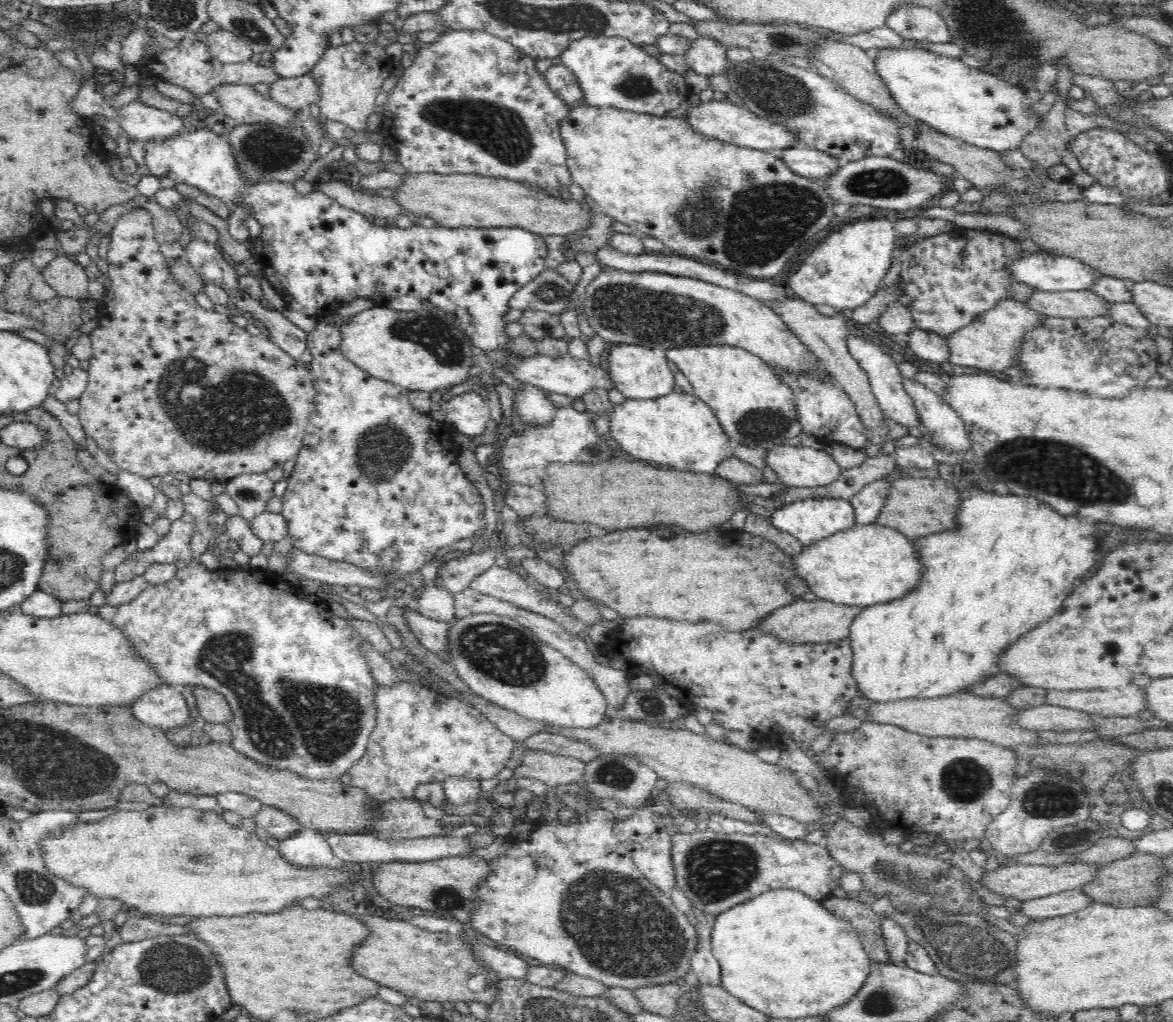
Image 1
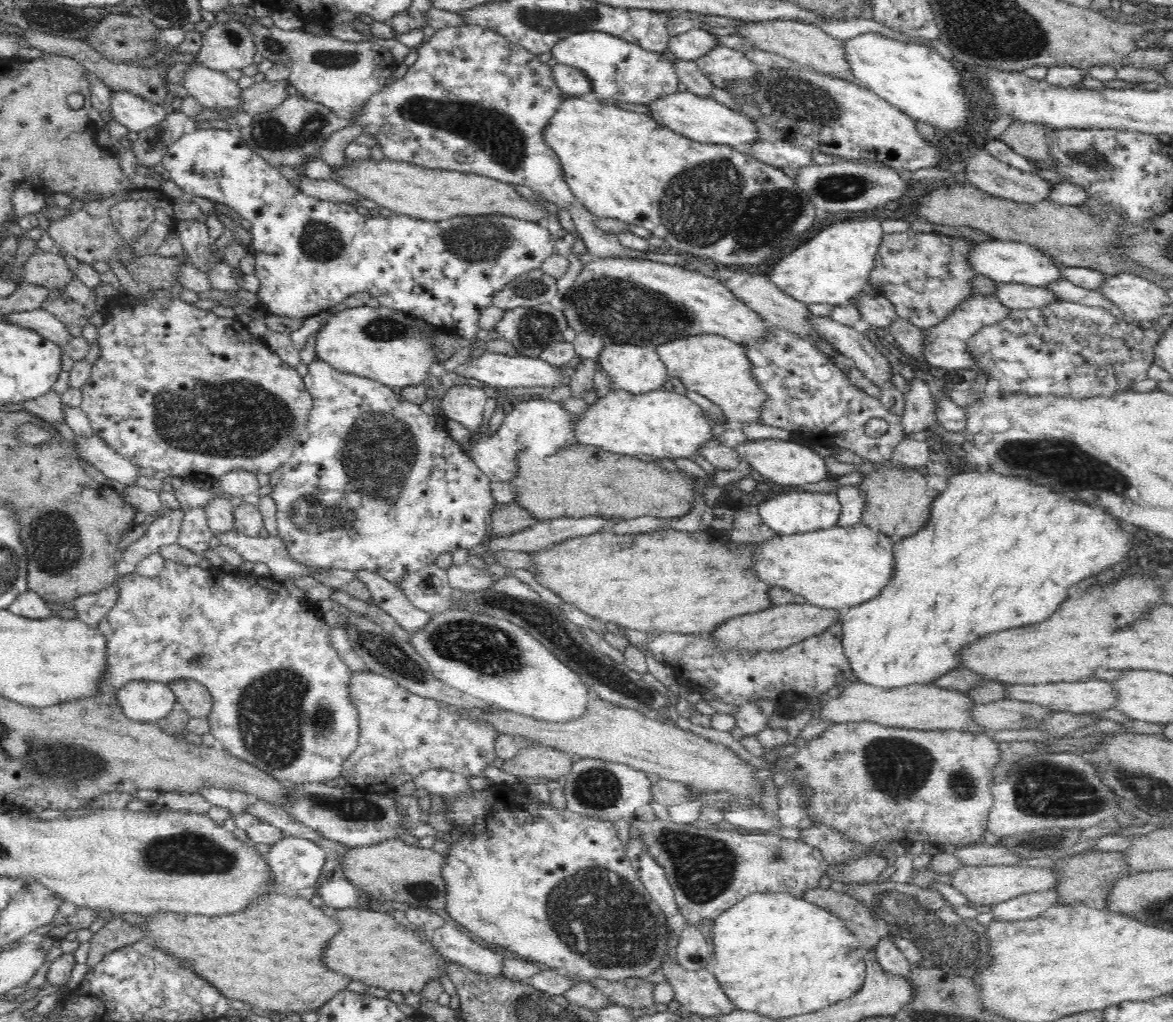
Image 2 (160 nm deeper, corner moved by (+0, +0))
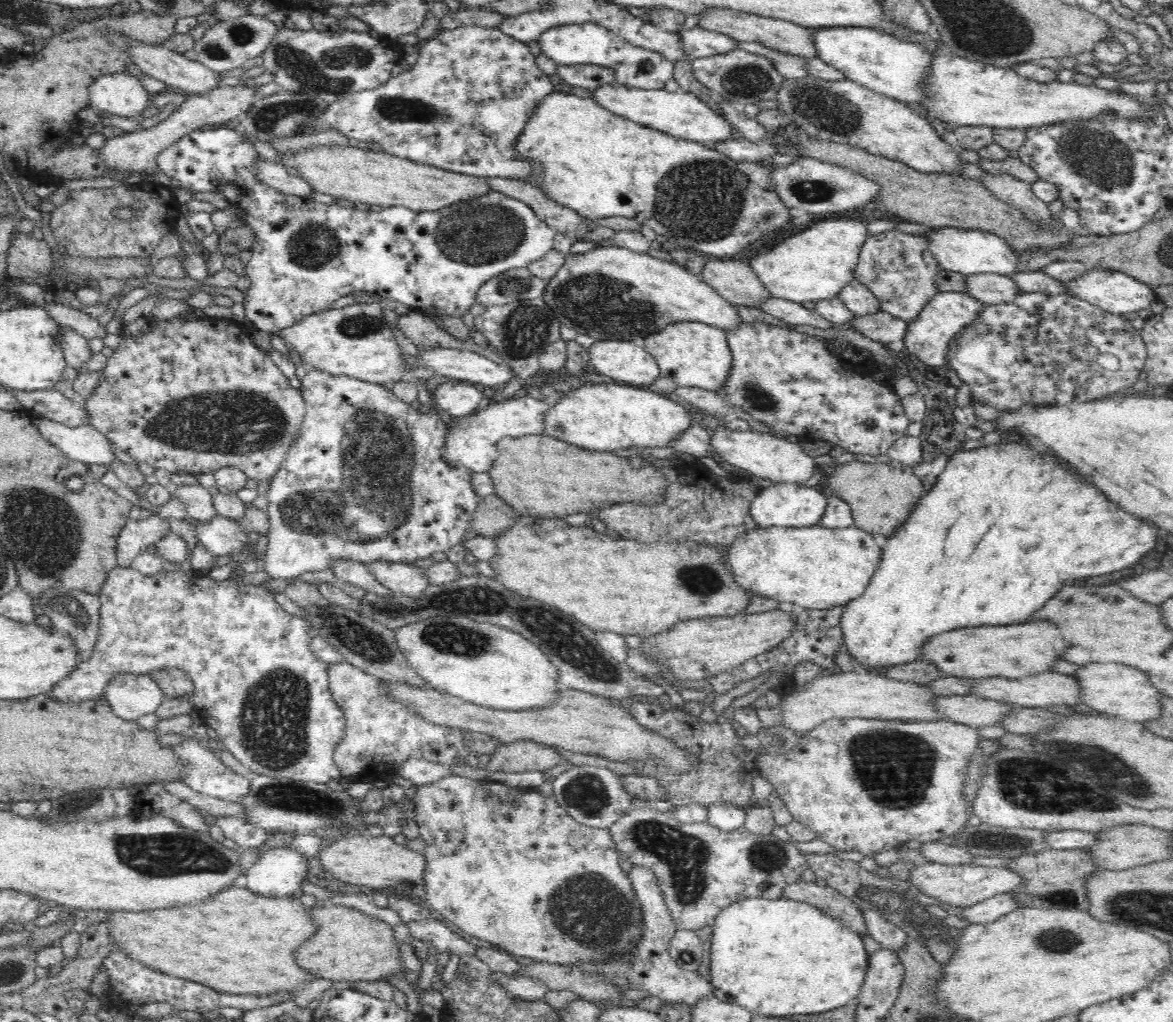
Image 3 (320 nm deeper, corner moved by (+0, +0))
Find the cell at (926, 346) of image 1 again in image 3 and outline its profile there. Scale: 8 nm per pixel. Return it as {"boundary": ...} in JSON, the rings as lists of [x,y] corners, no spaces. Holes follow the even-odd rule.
{"boundary":[[[884,310],[868,316],[856,315],[850,326],[882,344],[903,342],[908,334],[908,323]]]}

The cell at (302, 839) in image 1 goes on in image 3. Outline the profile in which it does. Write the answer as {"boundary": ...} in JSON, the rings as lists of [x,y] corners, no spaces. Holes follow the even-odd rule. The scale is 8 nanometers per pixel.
{"boundary":[[[294,845],[266,849],[246,874],[246,888],[270,897],[291,896],[303,892],[311,857]]]}

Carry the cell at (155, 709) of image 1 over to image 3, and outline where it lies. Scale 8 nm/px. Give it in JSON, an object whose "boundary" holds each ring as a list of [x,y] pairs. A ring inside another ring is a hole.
{"boundary":[[[132,674],[114,676],[103,696],[108,699],[113,711],[127,721],[154,714],[167,698],[151,676]]]}

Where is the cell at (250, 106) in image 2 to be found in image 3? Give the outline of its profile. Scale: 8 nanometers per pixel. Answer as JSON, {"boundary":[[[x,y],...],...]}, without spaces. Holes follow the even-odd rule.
{"boundary":[[[240,84],[220,86],[218,90],[212,90],[210,94],[204,94],[204,96],[188,95],[185,97],[185,101],[173,108],[163,121],[148,129],[136,130],[132,133],[126,132],[120,136],[106,138],[104,146],[98,151],[102,151],[102,159],[106,161],[106,165],[110,168],[132,173],[147,172],[152,175],[156,170],[158,153],[174,144],[174,141],[180,140],[194,130],[217,127],[225,123],[231,124],[231,122],[237,120],[240,114],[250,112],[258,99],[254,86]]]}

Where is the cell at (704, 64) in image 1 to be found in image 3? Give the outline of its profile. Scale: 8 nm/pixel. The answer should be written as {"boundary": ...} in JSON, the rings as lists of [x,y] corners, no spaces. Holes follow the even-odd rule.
{"boundary":[[[736,48],[714,56],[696,58],[691,63],[698,82],[712,89],[722,99],[737,103],[741,107],[746,104],[772,100],[775,90],[781,85],[783,79],[783,75],[776,70],[772,60],[744,49]]]}

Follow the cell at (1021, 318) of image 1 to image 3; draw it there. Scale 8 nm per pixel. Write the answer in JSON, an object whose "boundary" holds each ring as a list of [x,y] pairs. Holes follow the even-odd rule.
{"boundary":[[[940,292],[932,302],[926,303],[926,308],[920,312],[920,316],[916,320],[908,322],[908,334],[906,334],[903,342],[908,352],[917,359],[920,366],[942,366],[942,368],[946,368],[949,366],[948,346],[950,346],[950,340],[959,336],[962,330],[970,327],[970,324],[986,308],[988,308],[986,303],[980,302],[968,292]]]}

